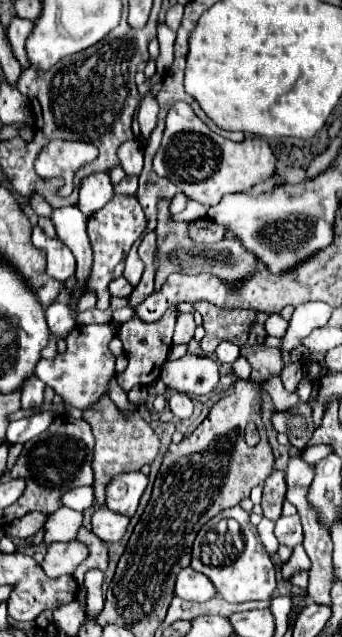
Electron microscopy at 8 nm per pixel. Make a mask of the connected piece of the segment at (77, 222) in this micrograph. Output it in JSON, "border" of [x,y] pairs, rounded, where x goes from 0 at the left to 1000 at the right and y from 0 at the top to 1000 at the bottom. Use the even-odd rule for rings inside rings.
{"border":[[[190,323],[190,327],[155,330],[155,352],[161,352],[173,377],[225,405],[225,427],[219,427],[219,433],[237,443],[231,443],[231,458],[225,458],[225,465],[213,471],[213,477],[219,477],[225,468],[237,465],[243,440],[260,436],[260,424],[266,424],[266,389],[260,389],[260,374],[254,374],[254,364],[249,364],[254,339],[225,323]]]}

